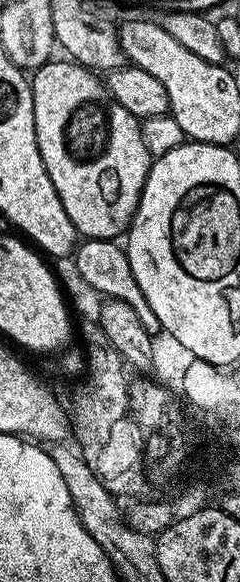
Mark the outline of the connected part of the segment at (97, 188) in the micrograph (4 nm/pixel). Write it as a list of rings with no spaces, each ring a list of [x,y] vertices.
[[[48,60],[31,77],[39,155],[43,159],[43,167],[47,167],[51,183],[55,183],[63,211],[67,211],[78,234],[94,241],[111,241],[120,238],[120,233],[122,236],[133,222],[143,183],[149,174],[151,158],[147,143],[143,143],[139,118],[131,115],[123,103],[113,98],[104,80],[94,70],[72,60],[64,60]]]

